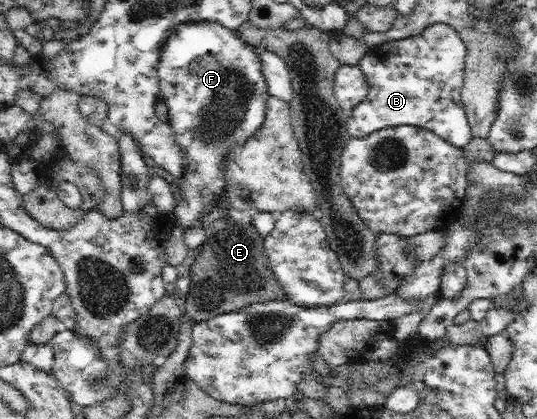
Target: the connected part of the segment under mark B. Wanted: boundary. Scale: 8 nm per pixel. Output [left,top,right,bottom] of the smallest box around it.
[346,24,471,148]

